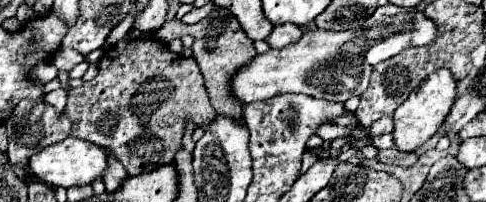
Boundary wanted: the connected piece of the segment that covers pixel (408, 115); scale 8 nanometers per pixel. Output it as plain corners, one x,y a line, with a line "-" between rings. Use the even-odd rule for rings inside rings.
440,69
430,73
416,91
410,93
410,97
394,111
394,145
398,151
416,151
420,149
444,123
446,115
450,113
450,107
456,99
456,81
452,79
452,73
448,69

